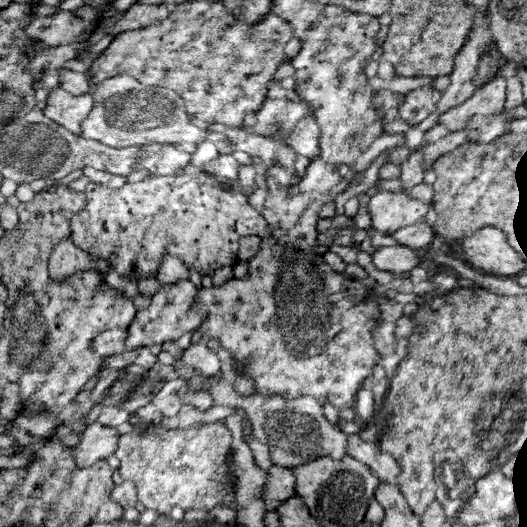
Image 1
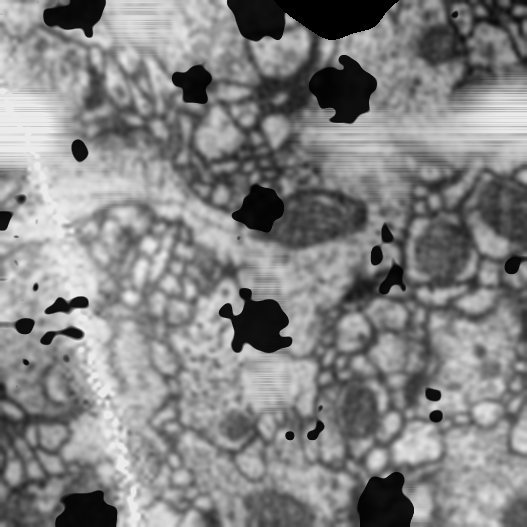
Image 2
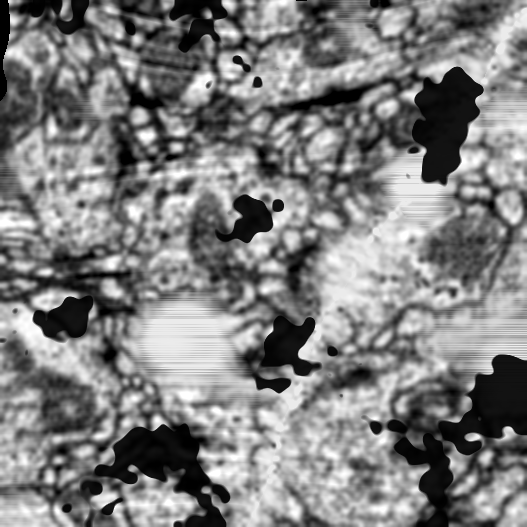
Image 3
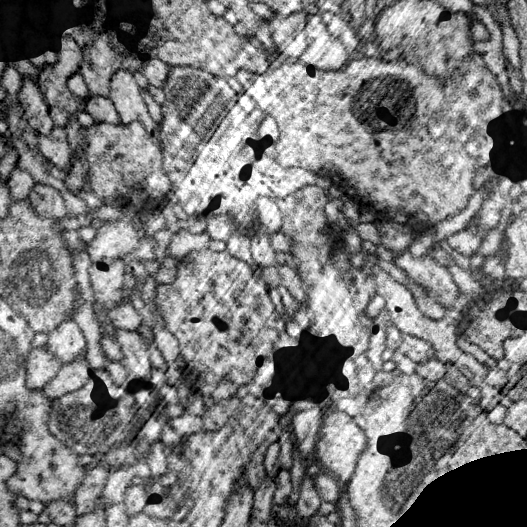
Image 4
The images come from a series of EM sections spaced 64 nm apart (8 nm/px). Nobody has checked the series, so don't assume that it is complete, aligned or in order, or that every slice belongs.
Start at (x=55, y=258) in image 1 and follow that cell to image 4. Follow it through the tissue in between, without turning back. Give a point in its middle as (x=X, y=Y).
(x=156, y=70)

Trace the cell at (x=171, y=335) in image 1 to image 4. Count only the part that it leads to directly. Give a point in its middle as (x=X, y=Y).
(x=130, y=103)

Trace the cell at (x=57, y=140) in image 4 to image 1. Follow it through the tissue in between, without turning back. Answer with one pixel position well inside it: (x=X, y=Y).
(x=109, y=415)

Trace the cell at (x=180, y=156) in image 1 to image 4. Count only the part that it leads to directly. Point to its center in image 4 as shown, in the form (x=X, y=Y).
(x=268, y=129)

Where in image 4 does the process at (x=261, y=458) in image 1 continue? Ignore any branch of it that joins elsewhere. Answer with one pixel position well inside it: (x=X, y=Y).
(x=124, y=315)

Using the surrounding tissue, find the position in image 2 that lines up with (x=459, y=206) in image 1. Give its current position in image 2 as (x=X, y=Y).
(x=219, y=60)

